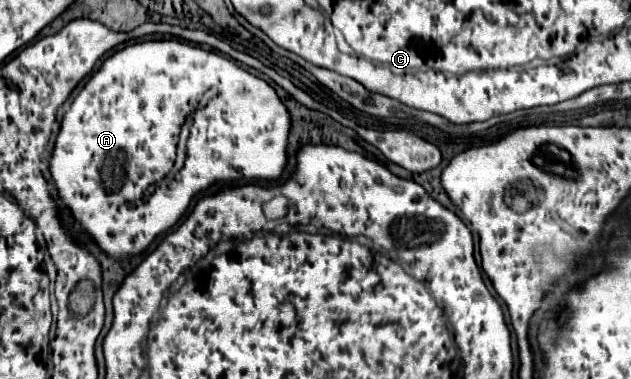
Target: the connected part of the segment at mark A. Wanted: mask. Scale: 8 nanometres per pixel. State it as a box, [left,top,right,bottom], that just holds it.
[50,39,290,259]

